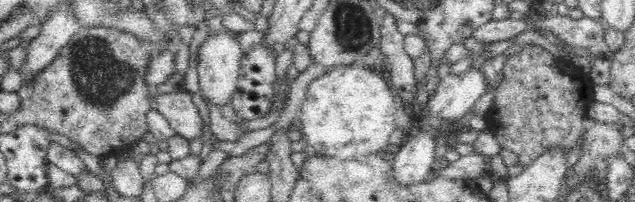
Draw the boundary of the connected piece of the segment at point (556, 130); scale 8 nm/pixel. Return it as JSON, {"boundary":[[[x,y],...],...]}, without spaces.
{"boundary":[[[536,45],[525,46],[509,57],[502,71],[502,82],[486,115],[487,128],[497,137],[501,148],[513,152],[523,166],[531,165],[547,149],[562,149],[569,154],[570,140],[583,138],[589,126],[586,113],[594,101],[590,76]]]}

